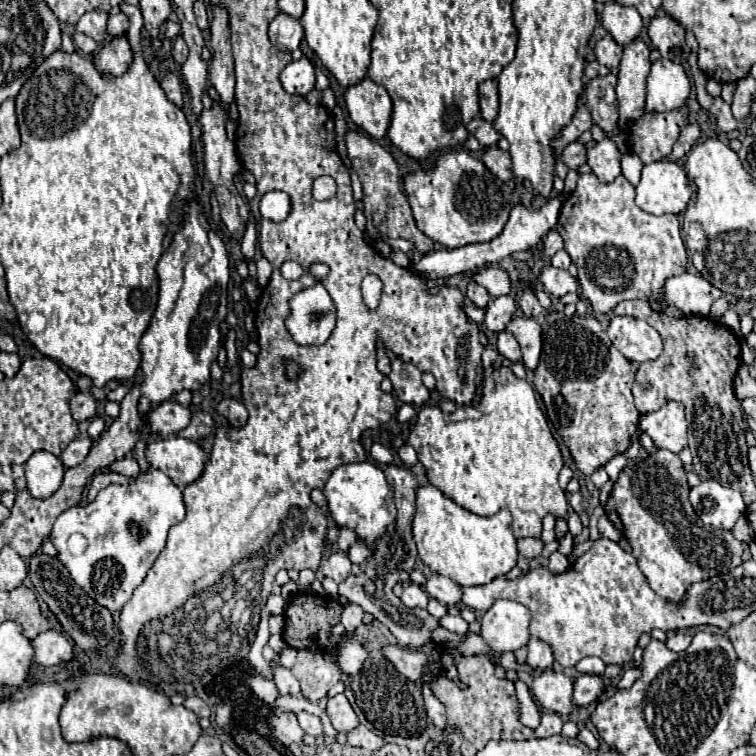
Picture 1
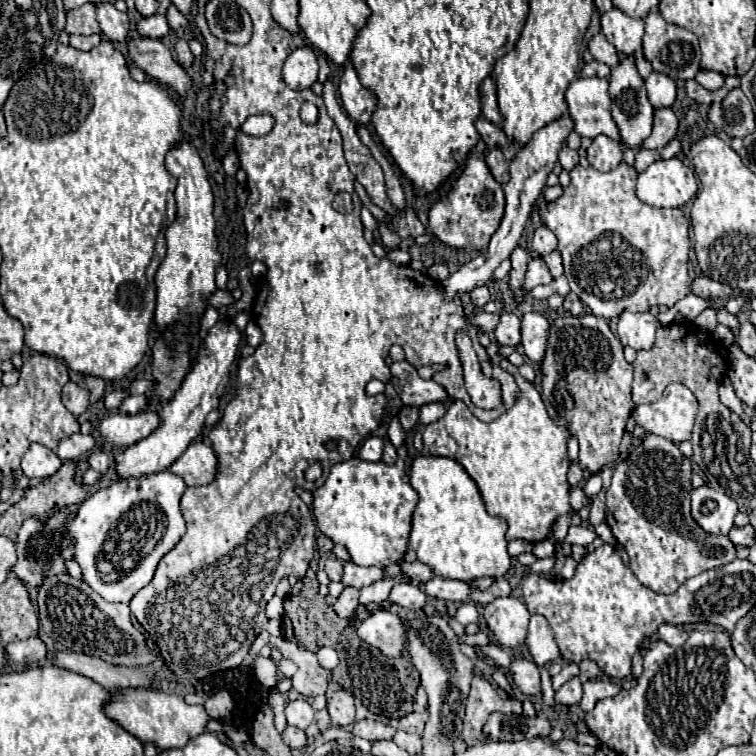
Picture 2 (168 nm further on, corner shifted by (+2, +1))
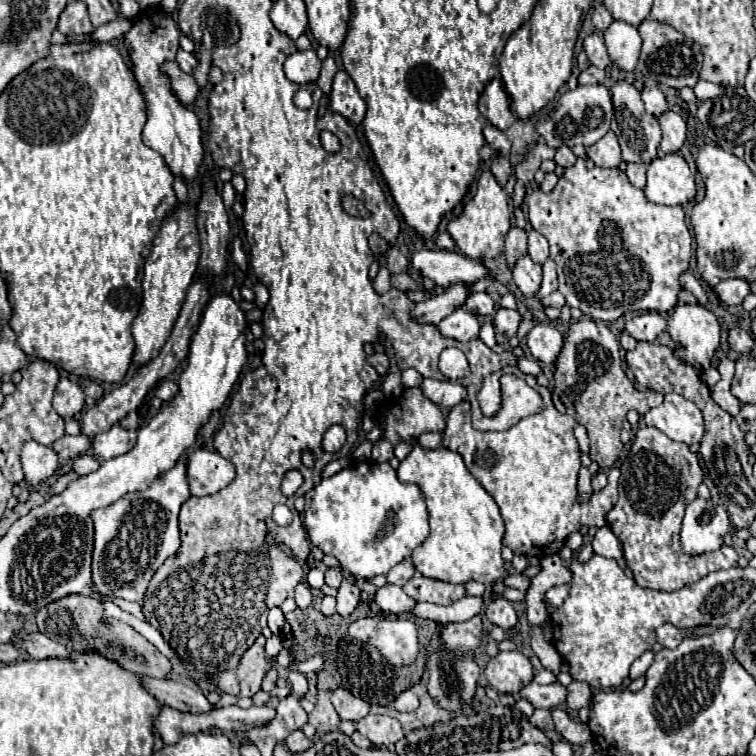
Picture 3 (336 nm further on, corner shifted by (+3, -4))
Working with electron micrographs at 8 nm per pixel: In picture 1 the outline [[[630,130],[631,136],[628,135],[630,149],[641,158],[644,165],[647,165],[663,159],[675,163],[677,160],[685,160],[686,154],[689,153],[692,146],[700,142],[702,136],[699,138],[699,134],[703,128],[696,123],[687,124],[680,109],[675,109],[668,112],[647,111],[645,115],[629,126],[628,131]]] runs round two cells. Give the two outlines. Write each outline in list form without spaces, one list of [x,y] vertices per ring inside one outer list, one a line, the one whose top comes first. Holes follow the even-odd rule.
[[[680,109],[668,112],[648,112],[629,126],[631,151],[644,165],[667,159],[677,143],[681,130],[687,125]]]
[[[688,123],[680,132],[677,143],[673,145],[671,153],[667,156],[669,161],[677,162],[677,160],[686,159],[686,154],[689,153],[693,145],[700,142],[702,136],[699,138],[703,130],[702,126],[696,123]]]

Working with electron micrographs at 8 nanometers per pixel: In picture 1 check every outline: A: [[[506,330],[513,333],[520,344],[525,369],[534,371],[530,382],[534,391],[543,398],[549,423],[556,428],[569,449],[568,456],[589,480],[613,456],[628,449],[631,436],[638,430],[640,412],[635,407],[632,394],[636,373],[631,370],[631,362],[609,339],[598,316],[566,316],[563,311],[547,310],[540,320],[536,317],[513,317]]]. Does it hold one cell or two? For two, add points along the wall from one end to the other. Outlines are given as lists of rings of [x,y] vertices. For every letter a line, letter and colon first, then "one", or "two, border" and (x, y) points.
A: two, border (540, 319), (541, 351), (534, 371)

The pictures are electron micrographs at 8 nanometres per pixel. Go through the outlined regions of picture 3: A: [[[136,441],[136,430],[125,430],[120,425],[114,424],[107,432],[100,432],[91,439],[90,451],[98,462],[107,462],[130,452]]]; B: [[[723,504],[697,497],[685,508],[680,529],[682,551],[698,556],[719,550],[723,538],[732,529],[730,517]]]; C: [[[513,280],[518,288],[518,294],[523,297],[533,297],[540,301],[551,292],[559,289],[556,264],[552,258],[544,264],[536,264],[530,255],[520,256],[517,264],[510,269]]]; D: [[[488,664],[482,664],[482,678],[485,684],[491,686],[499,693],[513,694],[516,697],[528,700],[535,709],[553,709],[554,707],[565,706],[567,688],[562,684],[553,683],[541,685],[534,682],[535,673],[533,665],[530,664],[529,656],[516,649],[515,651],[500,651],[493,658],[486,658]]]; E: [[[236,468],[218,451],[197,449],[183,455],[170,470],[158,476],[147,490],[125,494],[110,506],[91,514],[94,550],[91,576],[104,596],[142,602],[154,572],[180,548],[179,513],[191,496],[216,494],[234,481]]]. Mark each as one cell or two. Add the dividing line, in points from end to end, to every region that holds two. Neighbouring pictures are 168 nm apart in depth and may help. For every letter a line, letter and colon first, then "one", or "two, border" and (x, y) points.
A: one
B: one
C: two, border (542, 265), (541, 281), (535, 291), (535, 295)
D: two, border (533, 679), (526, 683), (516, 695)
E: two, border (187, 455), (186, 476), (191, 495)

